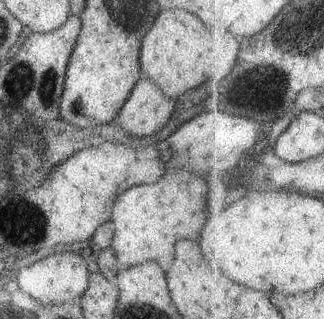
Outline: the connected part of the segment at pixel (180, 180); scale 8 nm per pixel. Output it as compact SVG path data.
M167 170L152 184L134 185L118 194L113 202L110 221L113 226L111 246L120 268L154 261L167 268L174 258L178 238L200 240L206 216L206 181L192 170Z

